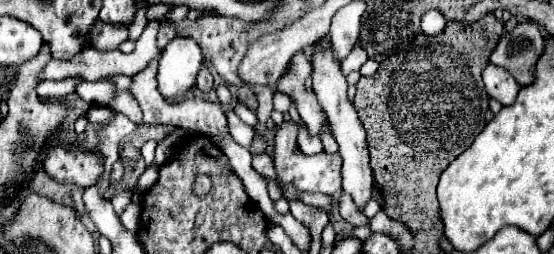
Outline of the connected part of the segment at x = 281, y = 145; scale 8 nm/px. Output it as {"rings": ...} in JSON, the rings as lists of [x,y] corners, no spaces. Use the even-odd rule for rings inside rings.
{"rings":[[[284,122],[278,126],[278,132],[274,136],[274,166],[276,174],[282,184],[294,184],[300,192],[320,192],[320,194],[334,194],[342,188],[340,184],[340,168],[342,160],[340,154],[318,154],[318,156],[306,156],[296,146],[296,134],[298,126],[296,122]]]}

